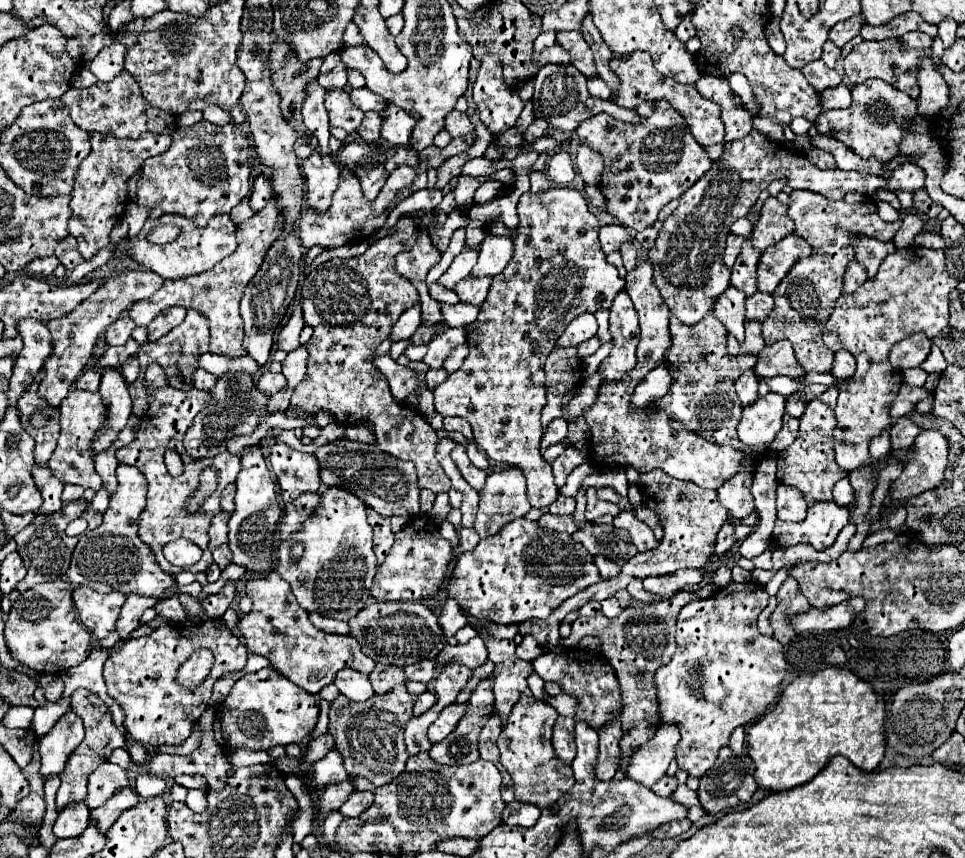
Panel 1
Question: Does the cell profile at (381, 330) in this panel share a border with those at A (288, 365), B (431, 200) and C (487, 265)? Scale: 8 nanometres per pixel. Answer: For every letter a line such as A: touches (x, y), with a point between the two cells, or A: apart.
A: touches (306, 366)
B: touches (397, 221)
C: apart

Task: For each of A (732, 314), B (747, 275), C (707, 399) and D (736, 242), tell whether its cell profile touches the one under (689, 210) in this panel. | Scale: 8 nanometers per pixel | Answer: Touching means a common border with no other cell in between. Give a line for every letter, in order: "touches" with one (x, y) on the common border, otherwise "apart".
A: touches (719, 296)
B: touches (730, 277)
C: touches (690, 324)
D: touches (723, 253)

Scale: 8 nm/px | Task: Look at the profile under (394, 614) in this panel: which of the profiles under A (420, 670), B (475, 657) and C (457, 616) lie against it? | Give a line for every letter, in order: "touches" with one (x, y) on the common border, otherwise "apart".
A: touches (419, 660)
B: touches (441, 650)
C: touches (440, 627)

